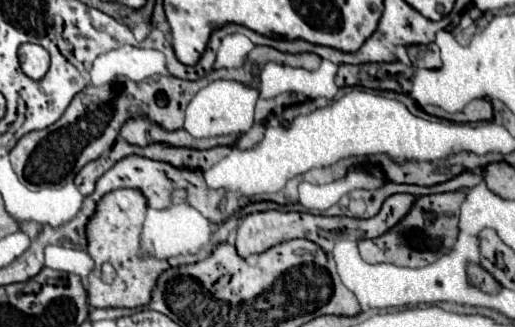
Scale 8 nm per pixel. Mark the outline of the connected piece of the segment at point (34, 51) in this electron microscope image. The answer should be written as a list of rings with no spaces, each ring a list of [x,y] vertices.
[[[23,44],[19,48],[19,62],[29,78],[41,80],[49,70],[49,52],[37,44]]]

